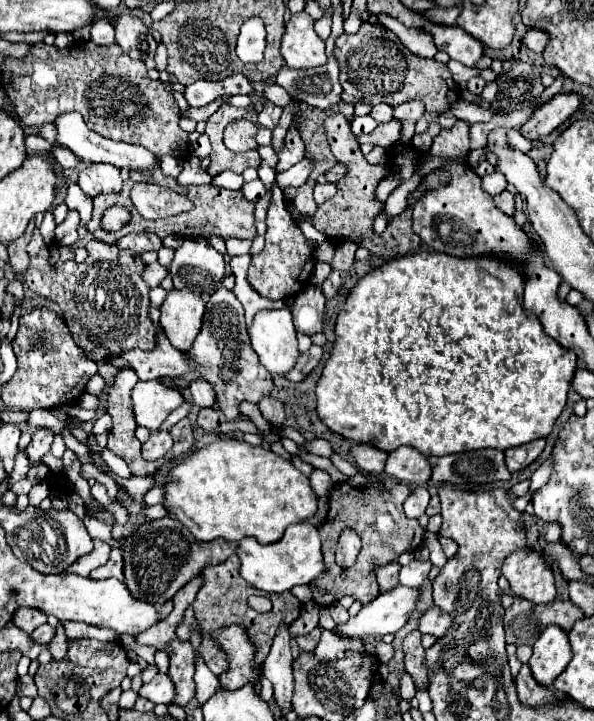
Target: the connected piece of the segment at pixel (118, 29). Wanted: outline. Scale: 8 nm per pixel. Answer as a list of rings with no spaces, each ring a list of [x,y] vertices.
[[[121,14],[117,16],[117,26],[115,26],[115,44],[121,46],[125,54],[137,60],[147,60],[153,58],[157,44],[151,36],[147,34],[147,26],[131,14]]]

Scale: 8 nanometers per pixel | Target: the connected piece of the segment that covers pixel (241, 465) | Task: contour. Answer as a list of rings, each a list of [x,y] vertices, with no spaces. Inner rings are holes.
[[[215,440],[189,454],[179,466],[171,468],[163,480],[167,516],[181,522],[191,530],[195,540],[213,542],[217,538],[225,542],[239,542],[243,536],[257,538],[261,544],[277,542],[289,524],[299,524],[317,512],[317,496],[309,486],[309,478],[303,476],[289,460],[273,454],[265,448],[249,446],[239,440]]]

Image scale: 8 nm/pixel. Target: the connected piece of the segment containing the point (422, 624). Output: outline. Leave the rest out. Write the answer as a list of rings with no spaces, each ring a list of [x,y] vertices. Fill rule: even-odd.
[[[436,606],[428,609],[417,624],[417,630],[421,634],[431,634],[435,638],[443,636],[449,628],[451,628],[451,616],[445,614]]]

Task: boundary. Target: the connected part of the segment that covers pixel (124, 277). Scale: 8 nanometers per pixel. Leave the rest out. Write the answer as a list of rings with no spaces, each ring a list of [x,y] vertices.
[[[35,226],[33,238],[27,246],[29,252],[29,268],[23,274],[25,284],[29,286],[29,290],[33,290],[39,296],[45,296],[53,302],[57,302],[65,314],[65,322],[69,326],[69,332],[75,340],[75,344],[91,358],[91,360],[103,360],[109,356],[119,356],[125,350],[133,350],[133,348],[141,348],[141,350],[153,350],[155,348],[155,332],[153,332],[153,324],[147,318],[147,308],[149,308],[149,286],[145,284],[143,270],[145,264],[141,260],[139,254],[135,254],[133,250],[121,250],[119,246],[109,246],[103,242],[89,242],[87,246],[89,256],[85,258],[85,262],[77,264],[75,260],[67,260],[63,262],[59,268],[49,264],[49,248],[43,244],[43,238]]]

